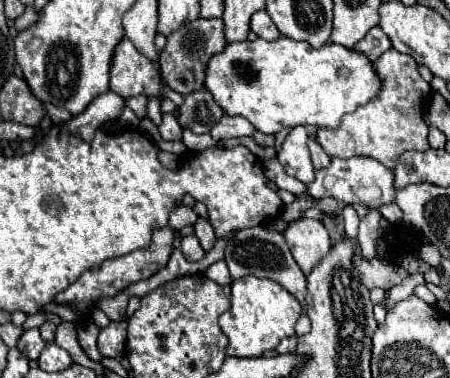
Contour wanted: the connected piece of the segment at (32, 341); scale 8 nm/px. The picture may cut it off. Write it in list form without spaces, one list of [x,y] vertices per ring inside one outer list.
[[[30,328],[30,330],[24,330],[24,334],[20,336],[16,348],[18,348],[26,358],[38,360],[40,352],[46,348],[46,342],[42,340],[38,328]]]

